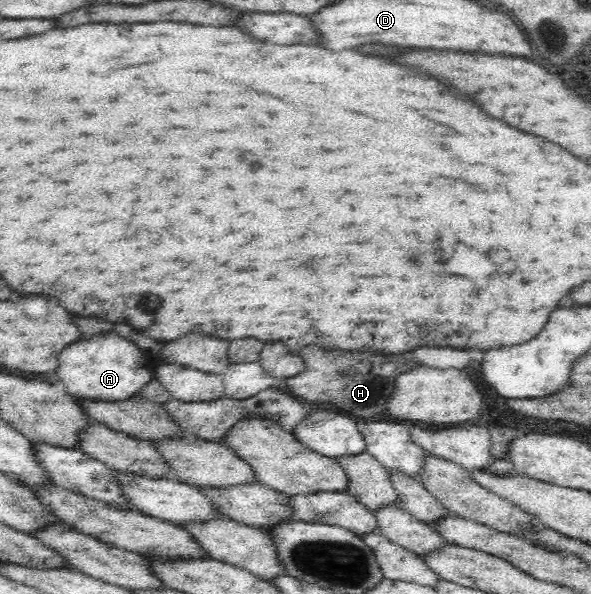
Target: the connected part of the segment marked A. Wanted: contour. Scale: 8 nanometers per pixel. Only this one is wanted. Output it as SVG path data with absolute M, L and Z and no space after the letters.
M95 334L89 340L79 340L69 344L59 356L58 368L55 370L65 385L67 392L76 400L125 400L153 380L154 373L149 368L147 352L133 342L115 334Z

